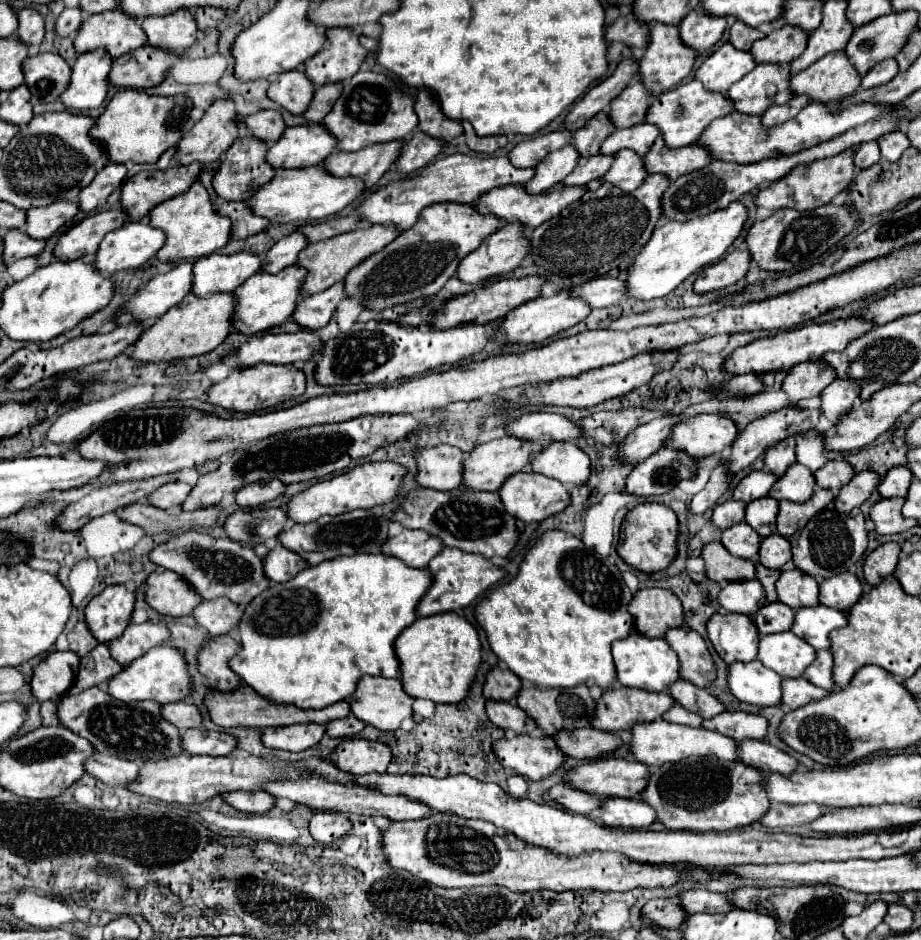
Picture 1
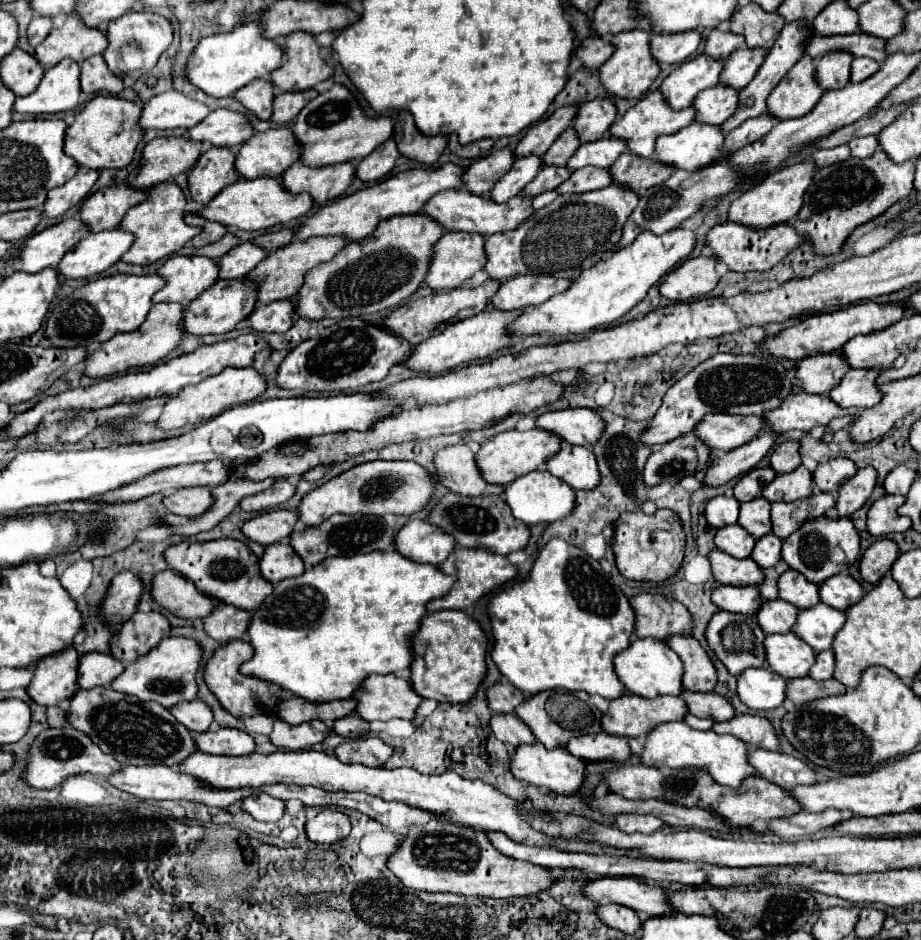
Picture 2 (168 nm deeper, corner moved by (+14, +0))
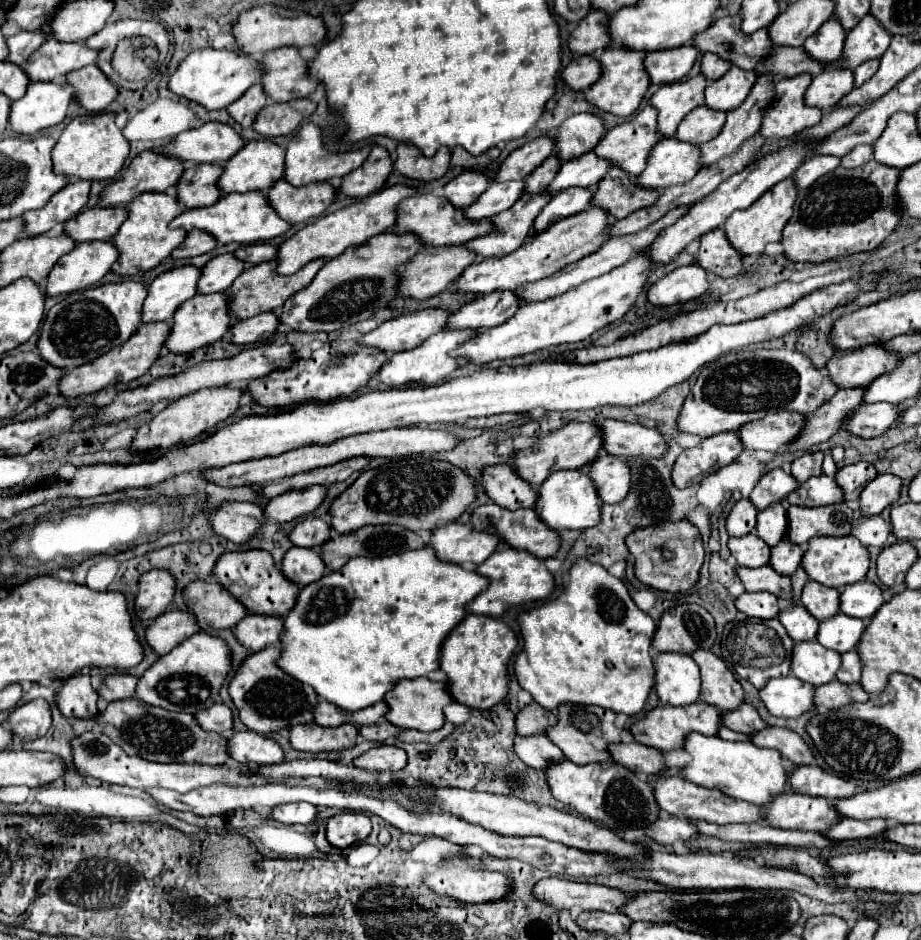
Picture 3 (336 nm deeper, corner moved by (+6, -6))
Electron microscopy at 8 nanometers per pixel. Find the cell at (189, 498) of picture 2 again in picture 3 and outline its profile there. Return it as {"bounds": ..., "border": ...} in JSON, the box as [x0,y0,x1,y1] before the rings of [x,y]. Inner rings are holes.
{"bounds":[208,502,264,544],"border":[[[222,502],[208,516],[216,534],[228,538],[234,544],[250,540],[264,522],[262,506],[252,502]]]}

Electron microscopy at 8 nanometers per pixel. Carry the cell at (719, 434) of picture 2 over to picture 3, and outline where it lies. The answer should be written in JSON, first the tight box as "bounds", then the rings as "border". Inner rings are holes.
{"bounds":[738,412,802,452],"border":[[[770,412],[760,420],[744,424],[738,430],[738,436],[746,450],[778,452],[798,434],[802,420],[802,414],[798,412]]]}

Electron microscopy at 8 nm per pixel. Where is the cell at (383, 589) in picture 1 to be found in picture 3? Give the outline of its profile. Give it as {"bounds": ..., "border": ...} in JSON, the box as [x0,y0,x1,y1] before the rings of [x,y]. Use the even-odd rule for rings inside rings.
{"bounds":[276,546,486,712],"border":[[[428,546],[384,558],[348,560],[340,570],[300,590],[288,616],[282,618],[282,654],[276,666],[294,680],[310,684],[320,698],[346,712],[368,708],[380,702],[396,680],[420,678],[438,668],[444,638],[466,616],[464,606],[486,586],[484,576],[456,564],[440,562]]]}

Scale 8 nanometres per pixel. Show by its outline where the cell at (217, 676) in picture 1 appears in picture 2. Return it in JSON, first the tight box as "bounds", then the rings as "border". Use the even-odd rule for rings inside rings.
{"bounds":[204,640,292,718],"border":[[[232,640],[226,642],[224,646],[220,646],[214,656],[208,660],[206,672],[204,672],[204,680],[208,684],[208,688],[218,696],[220,704],[236,718],[240,718],[242,714],[246,716],[254,716],[254,714],[268,714],[270,710],[274,710],[274,706],[278,706],[278,702],[282,698],[292,696],[288,690],[282,690],[282,686],[274,686],[272,682],[260,682],[260,678],[250,678],[244,676],[240,672],[242,662],[252,658],[252,646],[246,640]]]}

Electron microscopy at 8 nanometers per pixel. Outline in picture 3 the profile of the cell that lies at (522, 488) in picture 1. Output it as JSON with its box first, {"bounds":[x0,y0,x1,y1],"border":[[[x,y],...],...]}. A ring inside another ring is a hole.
{"bounds":[536,470,600,530],"border":[[[562,470],[550,474],[538,488],[536,516],[552,530],[584,530],[600,520],[600,498],[586,474],[586,470]]]}

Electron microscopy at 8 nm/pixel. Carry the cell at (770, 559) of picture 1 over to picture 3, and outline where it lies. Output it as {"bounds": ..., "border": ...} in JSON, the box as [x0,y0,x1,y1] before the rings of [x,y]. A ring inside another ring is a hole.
{"bounds":[770,540,802,576],"border":[[[780,540],[774,548],[772,548],[772,556],[770,556],[770,566],[784,576],[790,576],[798,566],[800,566],[800,558],[802,558],[802,548],[796,544],[790,544],[790,540]]]}

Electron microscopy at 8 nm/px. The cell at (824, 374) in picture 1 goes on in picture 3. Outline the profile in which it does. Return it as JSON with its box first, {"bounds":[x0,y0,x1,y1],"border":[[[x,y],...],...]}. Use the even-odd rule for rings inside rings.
{"bounds":[826,344,898,388],"border":[[[882,344],[862,346],[858,350],[836,352],[828,364],[826,372],[838,388],[864,388],[878,374],[888,372],[898,364],[898,358],[882,348]]]}

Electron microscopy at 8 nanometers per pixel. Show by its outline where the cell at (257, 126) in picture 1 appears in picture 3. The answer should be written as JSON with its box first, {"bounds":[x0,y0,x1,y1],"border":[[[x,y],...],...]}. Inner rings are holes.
{"bounds":[154,122,246,166],"border":[[[206,122],[200,128],[182,132],[172,144],[164,148],[154,148],[154,152],[174,154],[180,160],[194,162],[214,162],[224,166],[246,142],[244,138],[228,124]]]}

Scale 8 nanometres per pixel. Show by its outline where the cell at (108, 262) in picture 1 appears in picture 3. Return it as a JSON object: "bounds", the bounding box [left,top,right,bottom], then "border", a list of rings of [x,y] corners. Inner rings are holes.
{"bounds":[44,242,120,296],"border":[[[80,242],[54,264],[44,292],[56,296],[96,286],[118,258],[120,252],[112,242]]]}

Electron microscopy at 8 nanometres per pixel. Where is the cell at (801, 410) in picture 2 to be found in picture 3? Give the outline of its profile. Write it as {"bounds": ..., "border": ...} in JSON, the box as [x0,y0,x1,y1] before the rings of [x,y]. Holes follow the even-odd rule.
{"bounds":[844,402,900,438],"border":[[[876,402],[876,404],[862,404],[850,416],[844,420],[844,430],[862,436],[862,438],[874,438],[886,432],[892,424],[898,422],[900,406]]]}

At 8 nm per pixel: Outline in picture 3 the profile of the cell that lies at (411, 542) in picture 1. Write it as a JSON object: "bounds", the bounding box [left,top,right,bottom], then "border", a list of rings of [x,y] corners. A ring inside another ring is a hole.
{"bounds":[428,522,498,564],"border":[[[448,522],[432,530],[428,546],[442,562],[482,564],[498,544],[494,544],[494,536],[486,536],[486,532],[474,532],[468,524]]]}

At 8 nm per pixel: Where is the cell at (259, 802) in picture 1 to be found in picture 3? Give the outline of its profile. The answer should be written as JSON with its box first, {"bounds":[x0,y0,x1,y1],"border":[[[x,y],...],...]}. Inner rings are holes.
{"bounds":[270,802,316,824],"border":[[[306,802],[280,804],[270,810],[270,818],[280,824],[308,824],[316,818],[316,808]]]}

